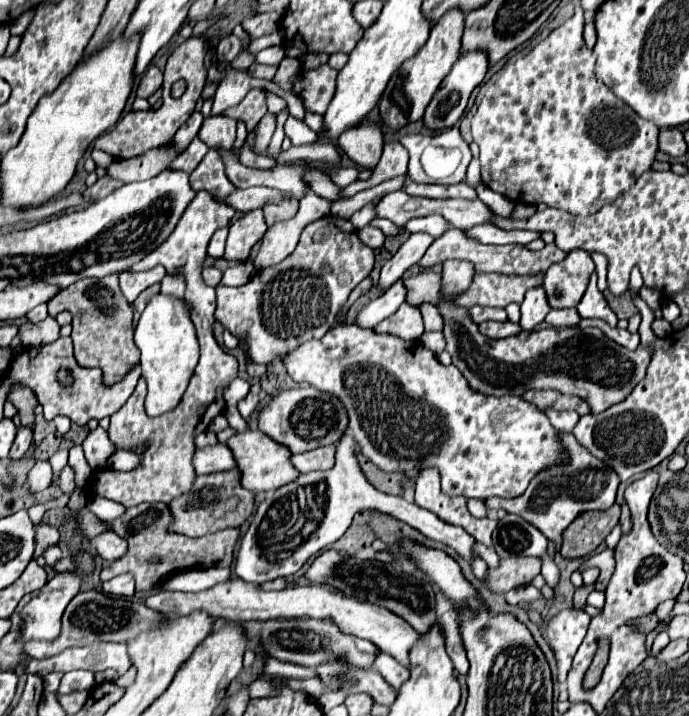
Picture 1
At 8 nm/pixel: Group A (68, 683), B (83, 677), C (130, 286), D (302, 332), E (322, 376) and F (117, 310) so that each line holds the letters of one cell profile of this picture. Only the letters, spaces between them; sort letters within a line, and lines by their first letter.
A B
C
D
E
F

